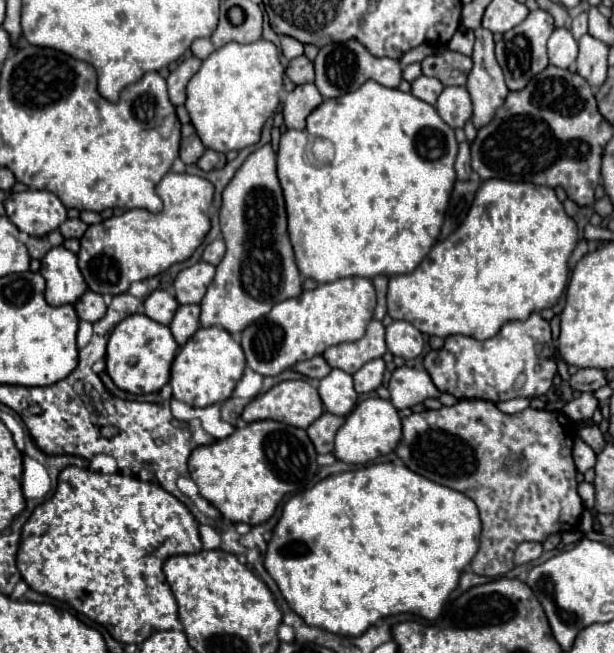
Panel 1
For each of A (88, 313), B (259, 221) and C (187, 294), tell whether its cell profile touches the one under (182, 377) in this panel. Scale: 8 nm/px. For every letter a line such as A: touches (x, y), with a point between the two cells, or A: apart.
A: apart
B: touches (220, 327)
C: apart

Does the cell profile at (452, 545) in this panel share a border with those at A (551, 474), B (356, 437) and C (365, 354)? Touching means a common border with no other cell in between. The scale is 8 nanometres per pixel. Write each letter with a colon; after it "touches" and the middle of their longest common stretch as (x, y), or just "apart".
A: touches (456, 491)
B: touches (368, 463)
C: apart

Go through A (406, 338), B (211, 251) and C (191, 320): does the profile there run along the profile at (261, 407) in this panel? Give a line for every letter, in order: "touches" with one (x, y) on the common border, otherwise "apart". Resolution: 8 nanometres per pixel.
A: apart
B: apart
C: apart

